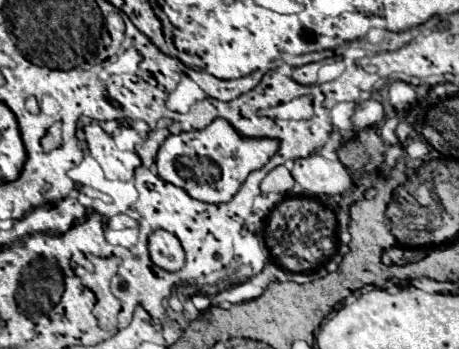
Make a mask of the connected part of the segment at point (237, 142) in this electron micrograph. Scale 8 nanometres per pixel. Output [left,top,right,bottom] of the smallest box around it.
[156,118,280,202]

